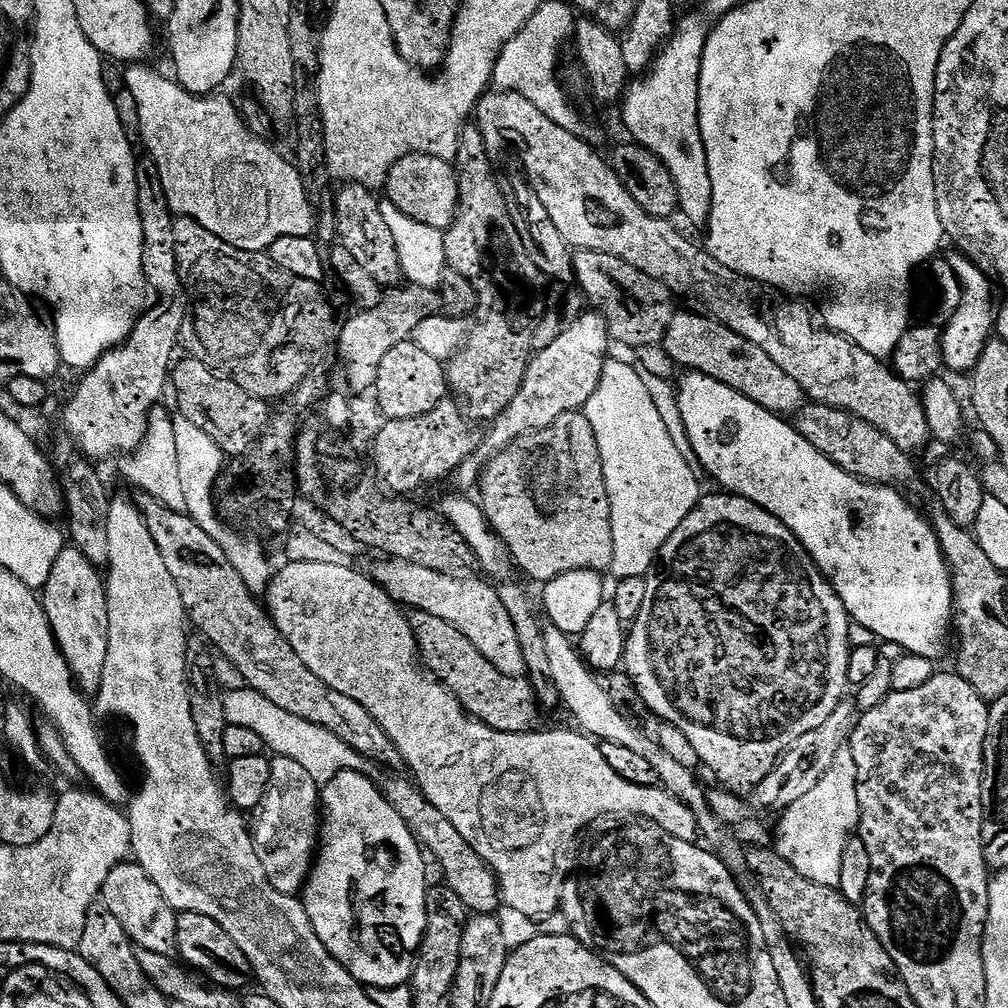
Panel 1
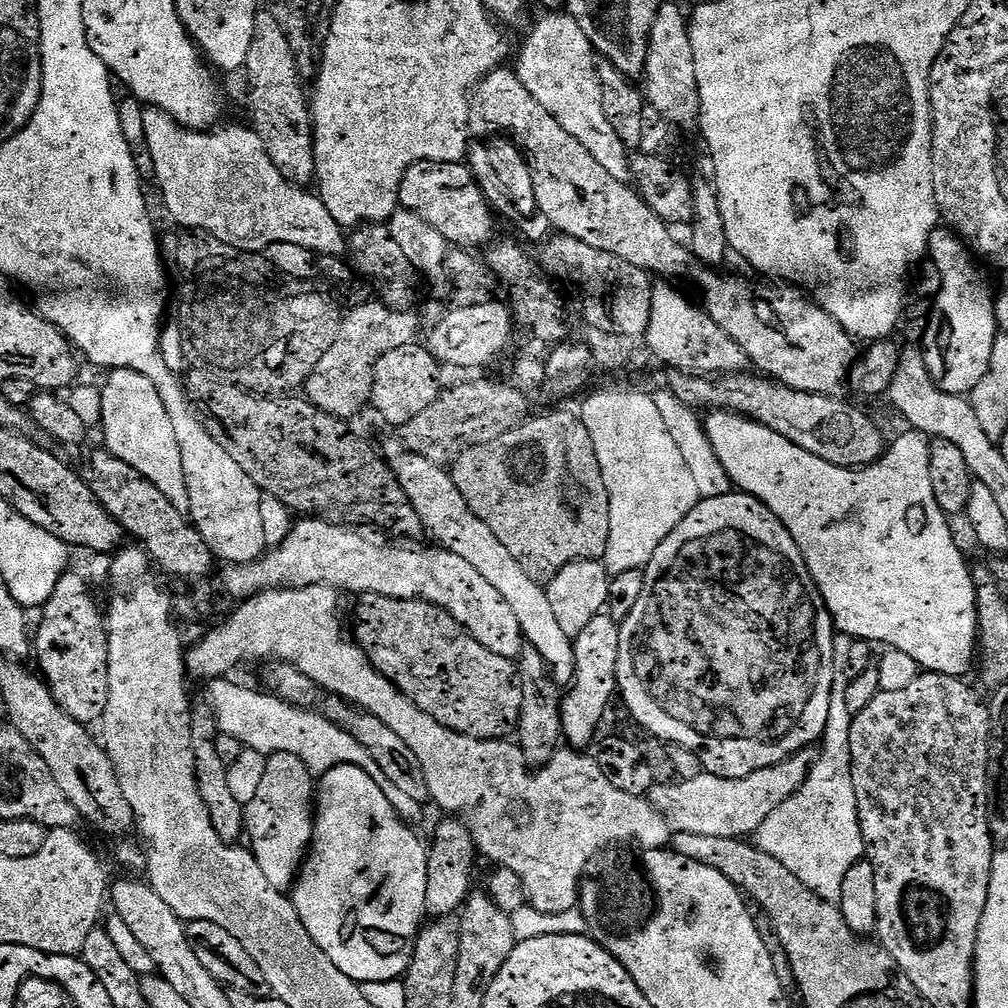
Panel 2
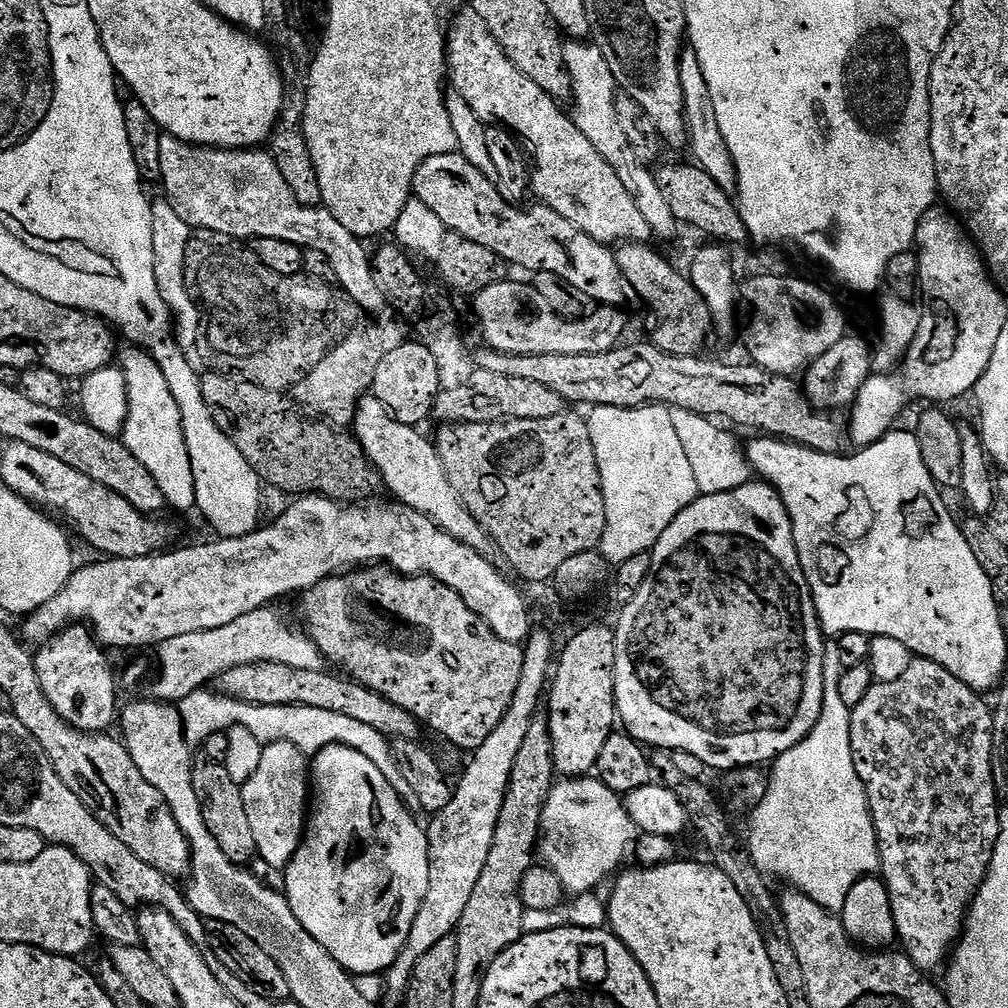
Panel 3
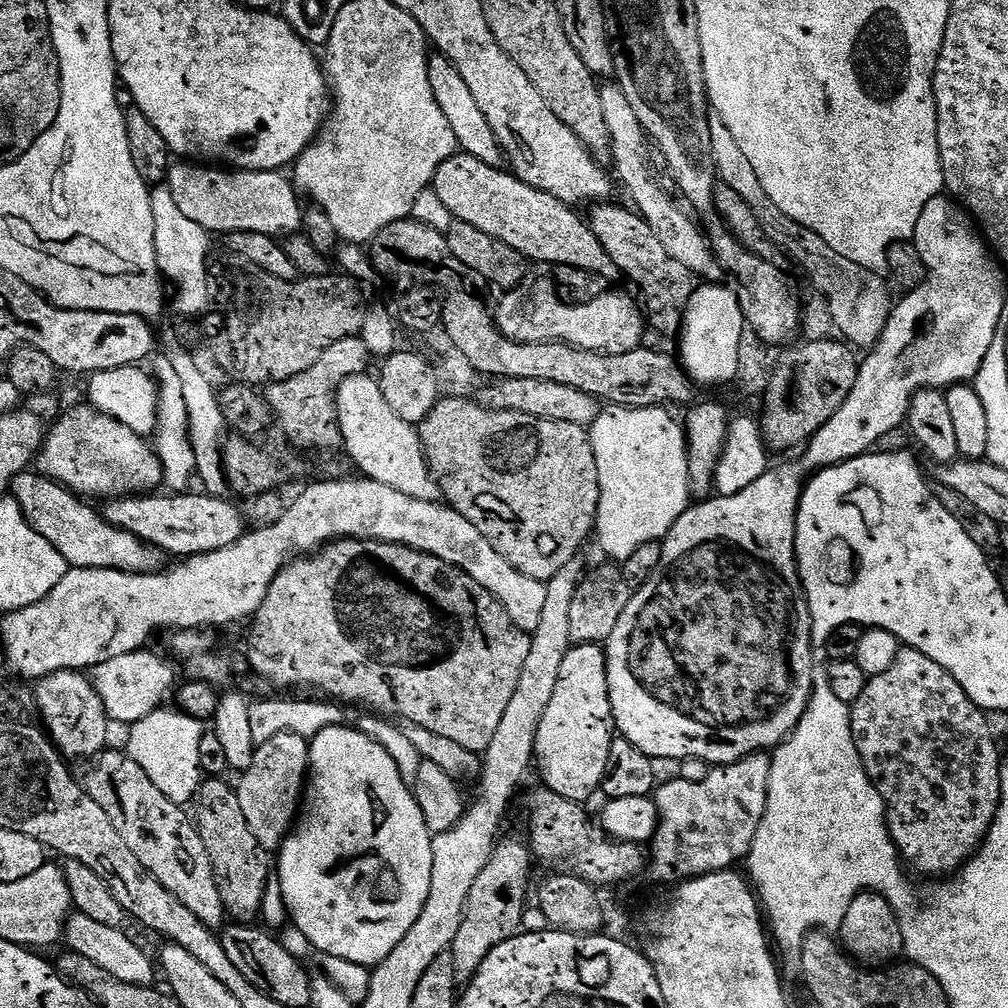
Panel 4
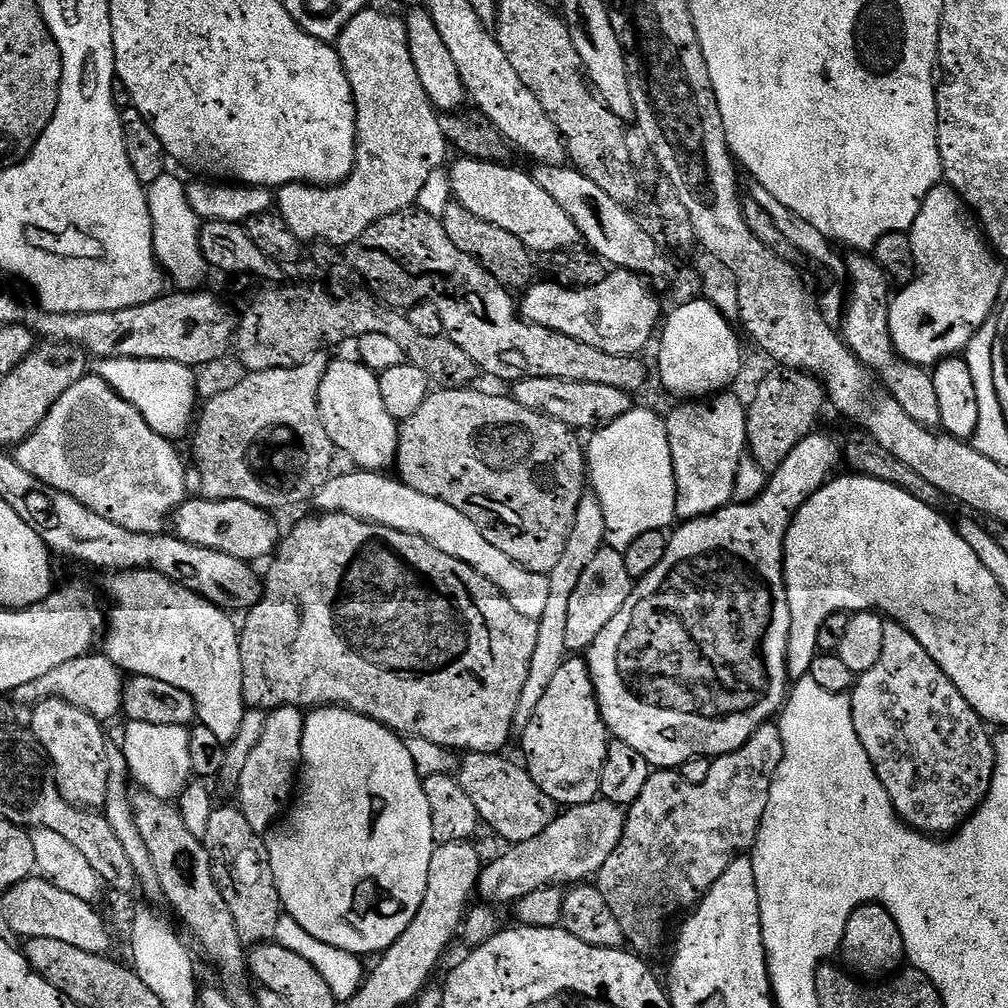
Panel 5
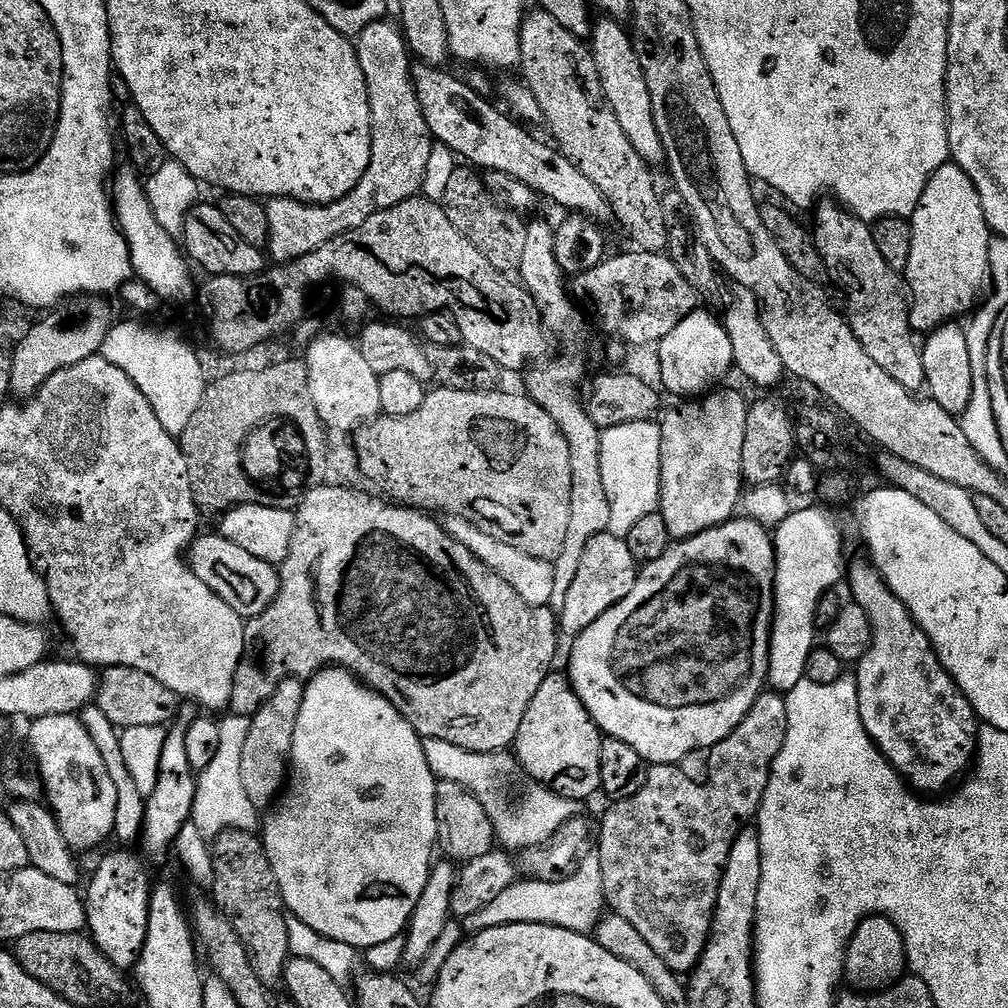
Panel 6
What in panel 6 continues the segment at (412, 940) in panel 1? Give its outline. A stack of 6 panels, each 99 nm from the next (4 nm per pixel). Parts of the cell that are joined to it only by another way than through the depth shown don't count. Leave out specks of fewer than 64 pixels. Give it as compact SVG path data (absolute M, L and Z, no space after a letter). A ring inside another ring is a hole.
M329 666L329 667L327 667L327 668L325 668L325 669L323 669L323 670L321 670L321 671L319 671L319 672L317 672L317 673L316 673L316 675L315 675L315 676L313 676L313 677L311 677L311 679L309 679L309 680L308 680L308 681L307 681L307 684L306 684L306 687L305 687L305 690L304 690L304 697L303 697L303 698L302 698L302 710L298 710L298 726L294 726L294 742L293 742L293 743L292 743L292 758L291 758L291 761L290 761L290 775L289 775L289 777L288 777L288 779L287 779L287 781L286 781L286 787L285 787L285 788L284 788L284 789L283 789L283 792L282 792L282 795L281 795L281 796L280 796L280 797L279 797L279 799L277 799L277 801L276 801L276 803L275 803L275 804L273 804L273 805L272 805L272 807L271 807L271 808L269 808L269 809L267 809L267 812L266 812L266 815L265 815L265 816L264 816L264 817L263 817L263 820L262 820L262 839L263 839L263 842L264 842L264 849L265 849L265 850L266 850L266 858L270 858L270 866L271 866L271 867L272 867L272 869L273 869L273 870L274 870L274 878L278 878L278 886L279 886L279 887L280 887L280 889L281 889L281 890L282 890L282 898L283 898L283 899L284 899L284 907L285 907L285 909L287 909L287 911L288 911L288 912L289 912L289 913L291 913L291 915L293 915L293 916L297 916L297 917L298 917L298 918L299 918L299 919L300 919L300 920L301 920L301 921L302 921L302 922L306 922L306 926L310 926L310 930L318 930L318 934L322 934L322 935L323 935L323 936L325 936L325 937L326 937L326 938L334 938L334 942L346 942L346 943L347 943L347 944L349 944L349 945L350 945L350 946L354 946L354 947L355 947L355 948L356 948L356 949L357 949L357 950L365 950L365 949L368 949L368 948L370 948L370 947L374 947L374 946L378 946L378 944L379 944L379 943L382 943L382 942L387 942L387 941L389 941L389 940L390 940L390 939L392 939L392 938L394 938L394 937L395 937L395 936L399 936L399 935L401 935L401 933L403 933L403 932L404 932L404 931L405 931L405 929L407 929L407 927L408 927L408 922L409 922L409 920L411 920L411 919L412 919L412 915L413 915L413 914L414 914L414 906L418 906L418 898L422 898L422 890L426 890L426 882L427 882L427 881L428 881L428 875L430 875L430 873L431 873L431 872L432 872L432 865L433 865L433 863L434 863L434 857L432 857L432 851L433 851L433 852L434 852L434 853L435 853L435 852L436 852L436 851L437 851L437 848L438 848L438 841L437 841L437 839L436 839L436 786L437 786L437 783L438 783L438 777L436 777L436 775L435 775L435 774L433 774L433 772L432 772L432 767L431 767L431 766L430 766L430 762L426 762L426 750L425 750L425 749L424 749L424 740L423 740L423 739L422 739L422 737L421 737L421 736L419 736L419 734L417 734L417 732L416 732L416 731L415 731L415 730L414 730L414 726L410 726L410 722L406 722L406 718L402 718L402 714L401 714L401 713L400 713L400 712L399 712L399 711L398 711L398 709L396 709L396 708L395 708L395 706L393 706L393 705L392 705L392 704L391 704L391 702L390 702L390 701L389 701L389 700L388 700L388 699L386 699L386 697L384 697L384 696L383 696L383 695L382 695L382 694L378 694L378 693L377 693L377 692L375 692L375 691L374 691L374 690L373 690L373 688L370 688L370 687L368 687L368 685L366 685L366 684L362 684L362 683L360 683L360 681L359 681L359 680L357 680L357 679L356 679L356 677L355 677L355 676L353 676L353 675L352 675L352 673L350 673L350 672L346 672L346 671L344 671L344 669L343 669L343 668L338 668L338 667L335 667L335 666Z

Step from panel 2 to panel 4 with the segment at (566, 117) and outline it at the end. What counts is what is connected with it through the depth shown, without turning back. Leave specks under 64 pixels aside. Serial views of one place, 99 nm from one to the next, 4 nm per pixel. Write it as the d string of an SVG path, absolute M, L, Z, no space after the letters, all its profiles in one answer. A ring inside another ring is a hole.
M608 82L608 83L609 83L608 85L606 85L605 87L603 85L603 87L599 89L600 98L602 100L602 115L604 118L606 118L606 130L610 132L610 142L612 143L612 164L614 165L614 169L616 168L616 176L617 176L617 177L615 176L615 179L618 181L618 184L619 184L618 179L620 179L620 184L622 187L624 187L625 194L628 195L630 199L632 199L632 201L630 201L631 207L635 209L635 211L639 212L642 219L644 219L644 221L646 222L646 226L650 226L650 230L654 230L654 238L658 238L658 242L665 248L666 254L670 254L670 258L675 258L676 261L678 261L678 263L681 264L681 266L686 266L686 270L692 273L693 277L700 279L700 276L701 276L701 278L704 279L701 281L704 281L704 282L723 281L720 279L722 279L723 276L726 276L725 269L720 267L719 260L717 260L716 255L712 253L711 243L707 235L705 235L705 233L702 231L701 225L699 228L699 226L696 225L695 222L691 220L691 218L693 219L693 217L689 215L687 211L685 211L686 213L684 213L683 210L680 209L679 206L676 205L675 202L672 201L671 198L668 197L666 193L664 193L663 186L660 185L659 182L656 181L654 177L652 177L652 164L650 161L648 161L648 148L650 152L650 146L649 146L649 143L646 141L645 130L643 126L641 126L640 123L638 122L638 114L634 114L634 109L631 108L630 102L626 102L626 94L622 94L620 85L615 82Z

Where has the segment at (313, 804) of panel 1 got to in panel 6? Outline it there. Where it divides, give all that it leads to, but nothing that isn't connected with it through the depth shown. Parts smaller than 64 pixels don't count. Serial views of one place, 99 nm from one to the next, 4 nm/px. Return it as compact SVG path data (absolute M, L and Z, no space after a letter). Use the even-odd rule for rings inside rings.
M299 679L283 680L274 690L274 694L251 717L252 725L246 734L246 747L242 749L242 790L257 810L267 810L276 803L290 775L294 726L298 726L298 710L302 710L302 698L305 685Z

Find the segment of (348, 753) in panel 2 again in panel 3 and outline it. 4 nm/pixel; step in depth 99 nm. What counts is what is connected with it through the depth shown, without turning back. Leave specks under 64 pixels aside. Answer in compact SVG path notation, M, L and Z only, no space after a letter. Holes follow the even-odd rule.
M201 690L194 694L186 694L186 698L178 701L178 707L180 717L184 723L184 737L189 748L193 750L199 749L206 742L206 738L210 738L210 734L227 732L232 725L241 724L243 728L250 730L250 734L254 734L254 738L258 738L260 744L290 742L294 746L298 746L298 750L302 750L305 756L309 758L315 757L316 753L331 744L350 746L354 750L366 754L366 758L370 758L370 762L374 762L374 766L378 766L378 770L382 770L382 774L386 774L386 782L396 786L397 792L401 794L408 792L406 782L400 779L398 764L394 762L394 754L392 753L389 737L378 734L378 730L373 730L371 726L365 726L354 718L346 718L342 714L334 714L330 710L314 710L310 706L258 706L257 704L247 704L229 696L219 695L212 690Z

